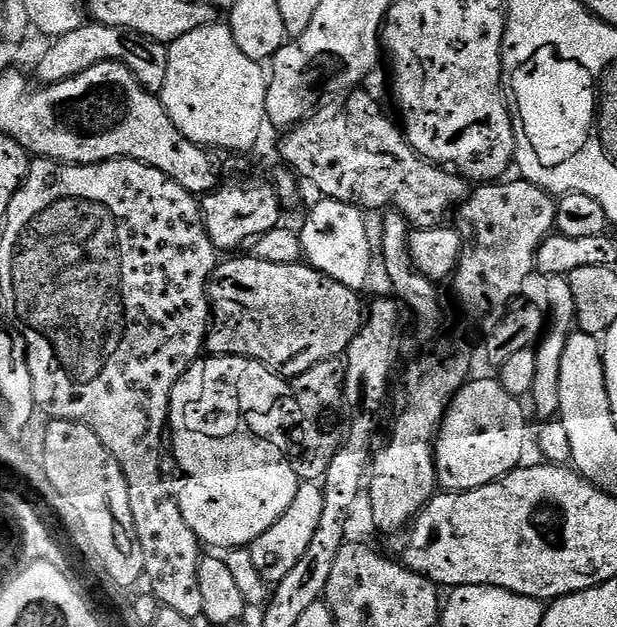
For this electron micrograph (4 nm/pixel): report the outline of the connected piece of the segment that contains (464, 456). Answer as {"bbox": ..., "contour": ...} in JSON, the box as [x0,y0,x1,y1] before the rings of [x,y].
{"bbox":[436,379,528,492],"contour":[[[476,379],[464,384],[464,387],[452,396],[448,411],[440,430],[436,433],[436,481],[445,492],[473,491],[482,485],[490,485],[496,479],[509,475],[521,466],[524,446],[528,443],[528,419],[524,416],[524,407],[517,396],[506,393],[495,379]]]}

